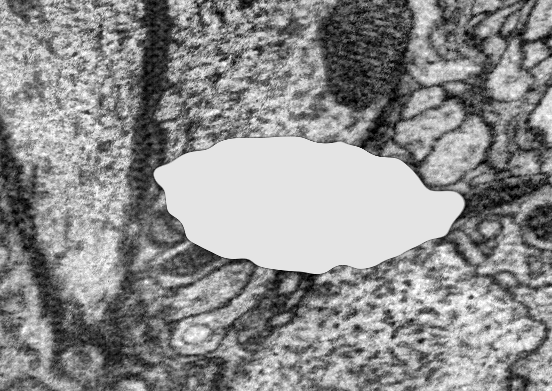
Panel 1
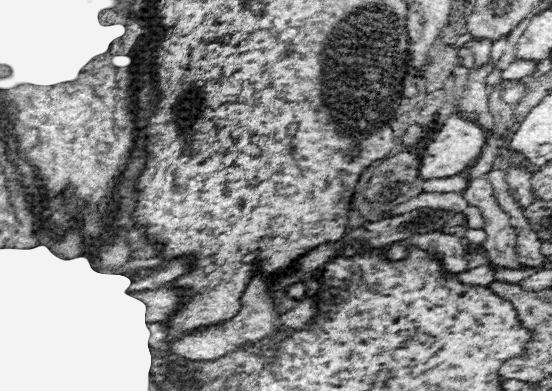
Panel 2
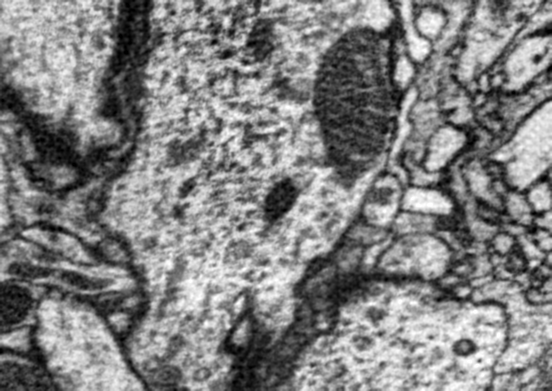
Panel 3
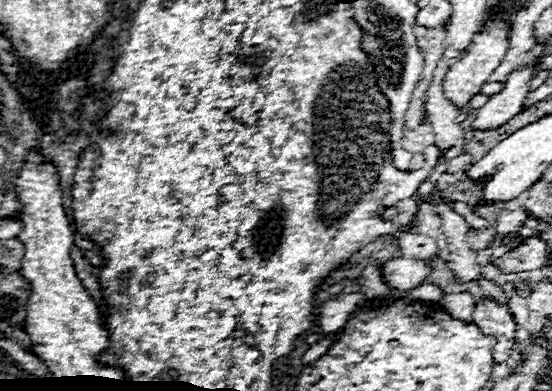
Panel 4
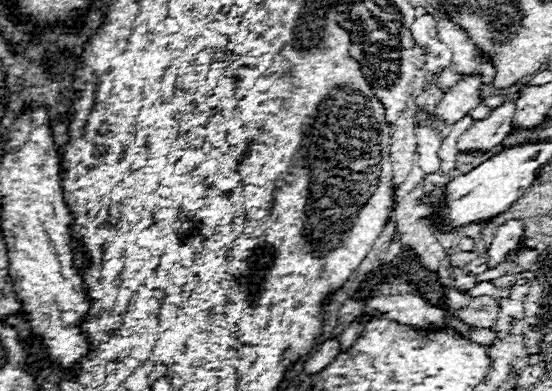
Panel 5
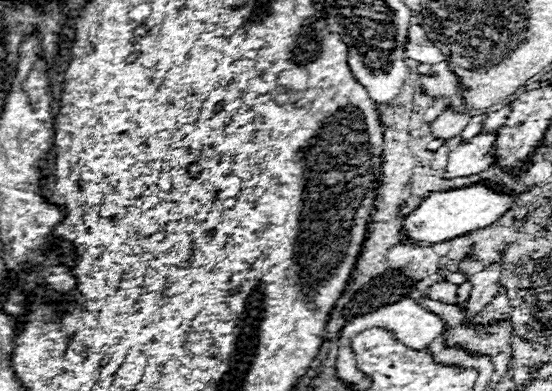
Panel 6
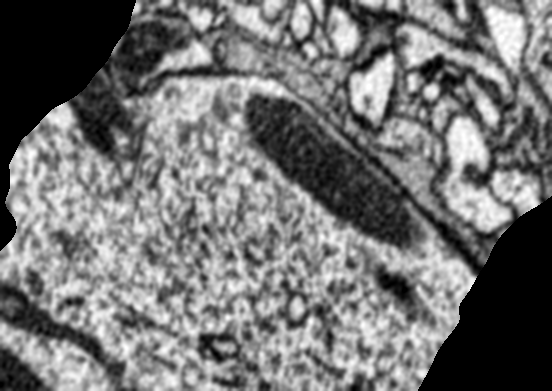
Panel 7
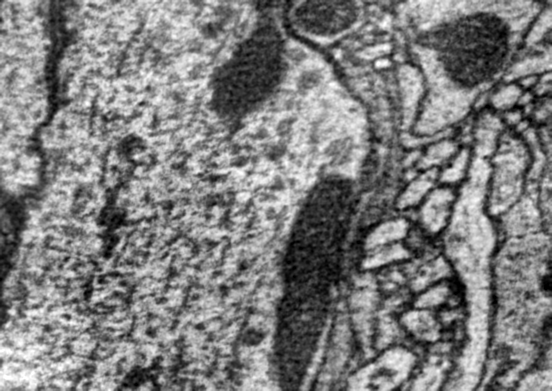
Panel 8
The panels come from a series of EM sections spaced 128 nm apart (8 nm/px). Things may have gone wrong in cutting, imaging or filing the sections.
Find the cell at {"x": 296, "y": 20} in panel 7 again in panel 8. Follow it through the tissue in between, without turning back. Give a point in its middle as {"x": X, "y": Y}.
{"x": 438, "y": 154}

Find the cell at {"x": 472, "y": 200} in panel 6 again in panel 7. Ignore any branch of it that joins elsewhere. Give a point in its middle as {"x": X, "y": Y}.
{"x": 371, "y": 86}

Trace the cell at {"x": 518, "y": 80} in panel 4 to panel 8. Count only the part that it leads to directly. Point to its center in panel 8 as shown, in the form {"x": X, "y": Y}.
{"x": 435, "y": 210}

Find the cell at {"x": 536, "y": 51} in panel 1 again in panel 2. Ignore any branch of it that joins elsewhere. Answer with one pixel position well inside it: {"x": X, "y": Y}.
{"x": 520, "y": 69}

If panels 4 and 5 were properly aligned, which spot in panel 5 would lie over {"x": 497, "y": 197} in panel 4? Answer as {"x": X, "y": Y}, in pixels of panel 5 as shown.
{"x": 497, "y": 197}

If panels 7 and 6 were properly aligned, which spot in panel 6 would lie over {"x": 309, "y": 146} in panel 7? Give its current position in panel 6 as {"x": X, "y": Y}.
{"x": 335, "y": 203}

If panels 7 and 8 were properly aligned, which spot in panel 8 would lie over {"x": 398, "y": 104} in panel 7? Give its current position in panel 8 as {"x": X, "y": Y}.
{"x": 412, "y": 264}

